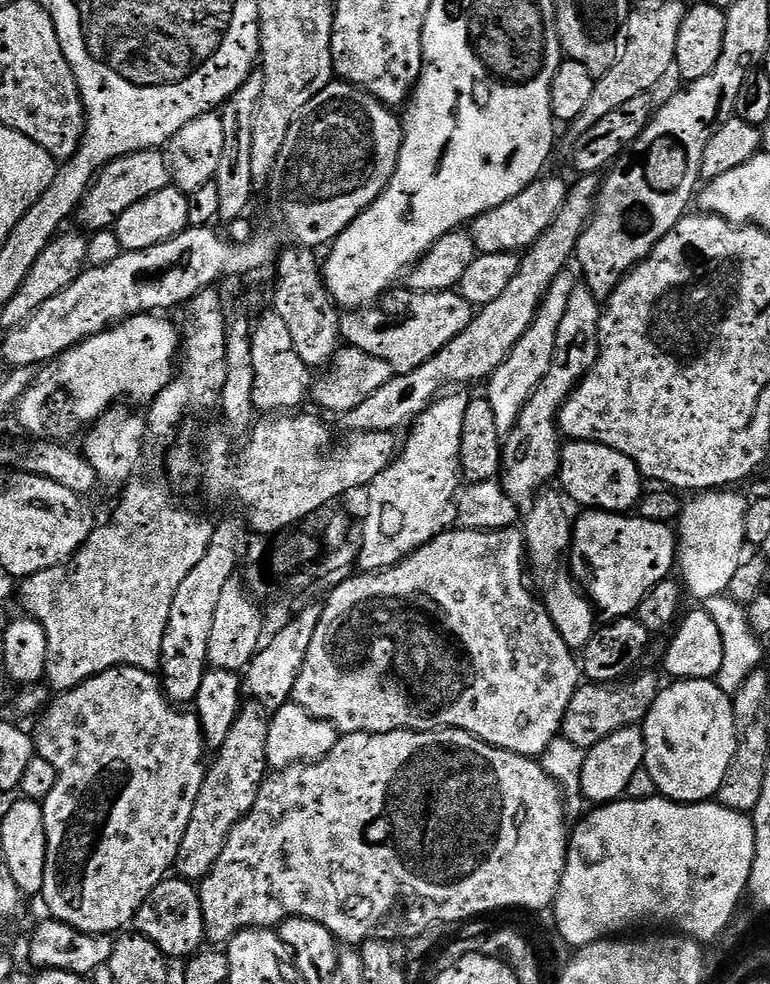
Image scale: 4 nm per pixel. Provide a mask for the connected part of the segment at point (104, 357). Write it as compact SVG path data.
M145 314L130 316L121 324L114 324L107 331L83 340L66 350L43 369L37 380L24 391L14 408L14 418L32 435L32 438L47 438L64 442L80 427L91 426L117 402L133 400L136 404L147 405L158 393L165 391L172 380L172 363L177 363L182 348L182 332L159 315Z

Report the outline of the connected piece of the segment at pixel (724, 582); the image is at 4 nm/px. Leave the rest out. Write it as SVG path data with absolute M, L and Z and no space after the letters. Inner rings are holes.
M709 490L693 495L689 504L685 503L678 517L678 572L682 577L687 593L697 602L708 598L725 595L730 586L730 578L738 571L745 558L744 548L747 547L745 538L745 514L749 506L747 499L736 493L736 490Z

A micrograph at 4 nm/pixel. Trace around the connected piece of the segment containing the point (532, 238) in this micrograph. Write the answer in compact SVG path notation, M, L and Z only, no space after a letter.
M547 176L526 186L526 190L510 198L510 202L502 202L502 206L494 206L494 210L483 212L471 221L470 235L479 255L503 252L520 254L531 248L534 242L538 242L538 238L542 238L542 234L551 226L554 218L558 218L558 210L562 210L562 202L566 202L570 187L569 181Z

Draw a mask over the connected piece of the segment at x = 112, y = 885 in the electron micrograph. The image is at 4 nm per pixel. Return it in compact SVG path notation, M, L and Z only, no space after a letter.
M122 667L106 670L82 682L77 688L70 689L69 692L59 693L45 707L36 722L36 754L46 758L46 762L50 762L50 766L54 766L56 771L54 790L50 790L50 794L42 802L48 843L42 901L44 900L45 906L48 907L47 915L53 920L61 920L74 926L80 932L89 932L91 936L119 933L135 921L136 912L142 906L142 902L146 902L146 894L150 894L150 890L154 890L154 886L158 886L158 882L165 880L173 871L176 855L182 846L182 834L186 834L186 826L190 826L194 802L198 802L198 790L202 790L206 771L206 749L200 717L195 711L181 710L173 704L164 695L161 681L153 673L141 668Z

